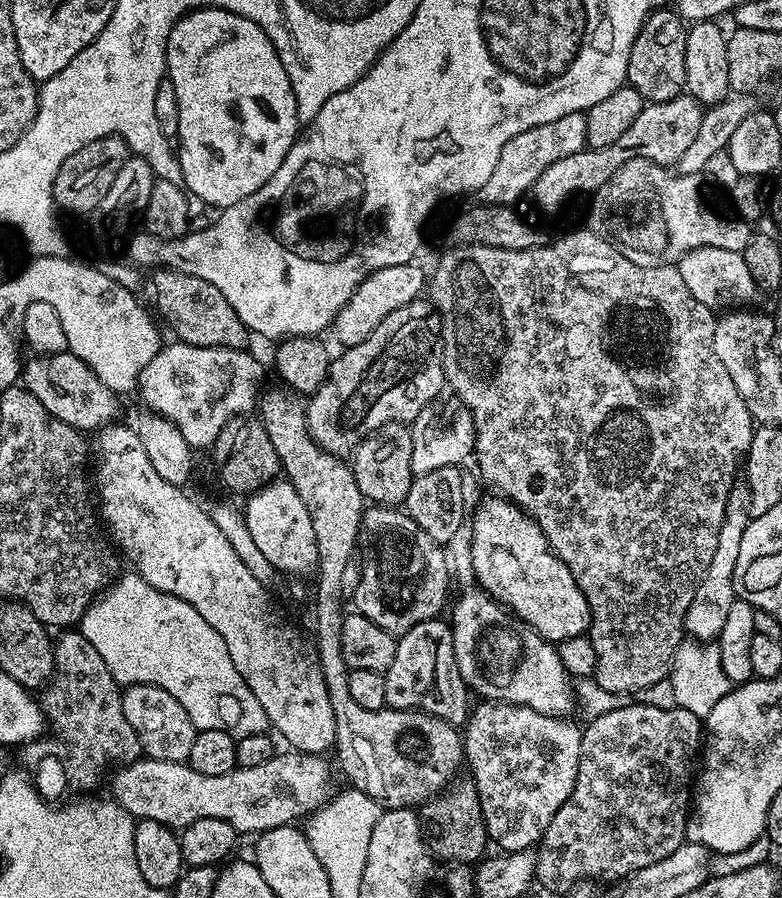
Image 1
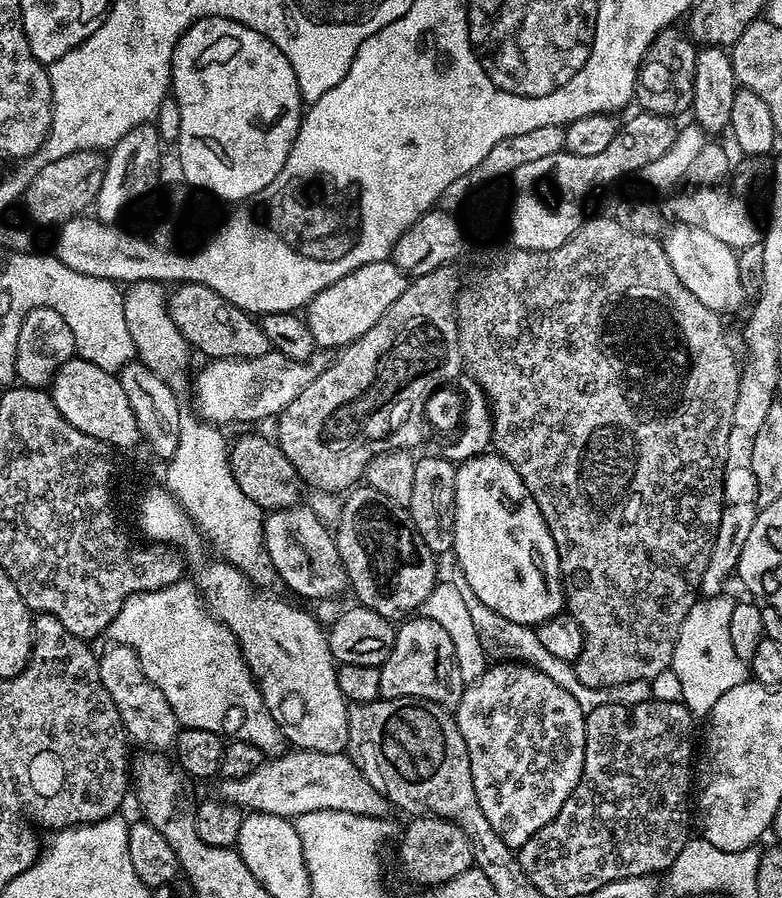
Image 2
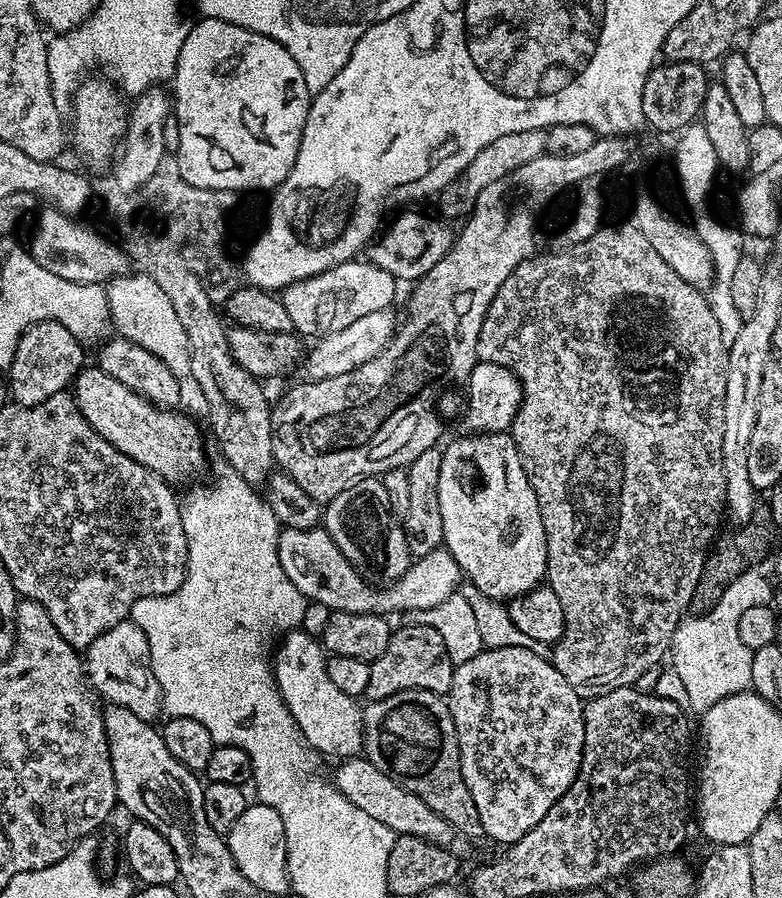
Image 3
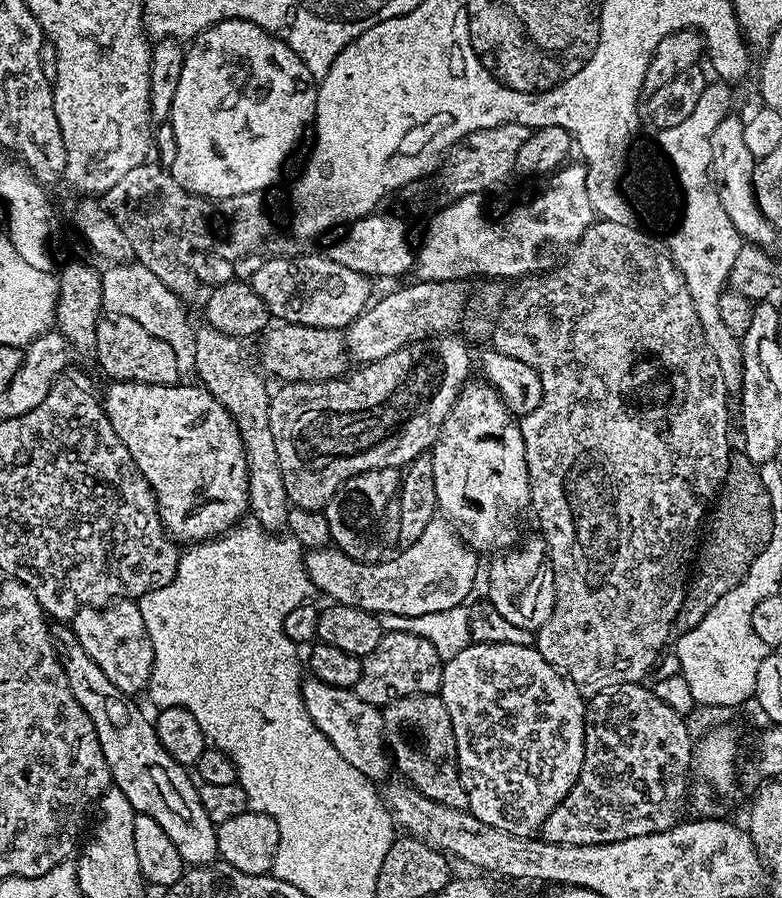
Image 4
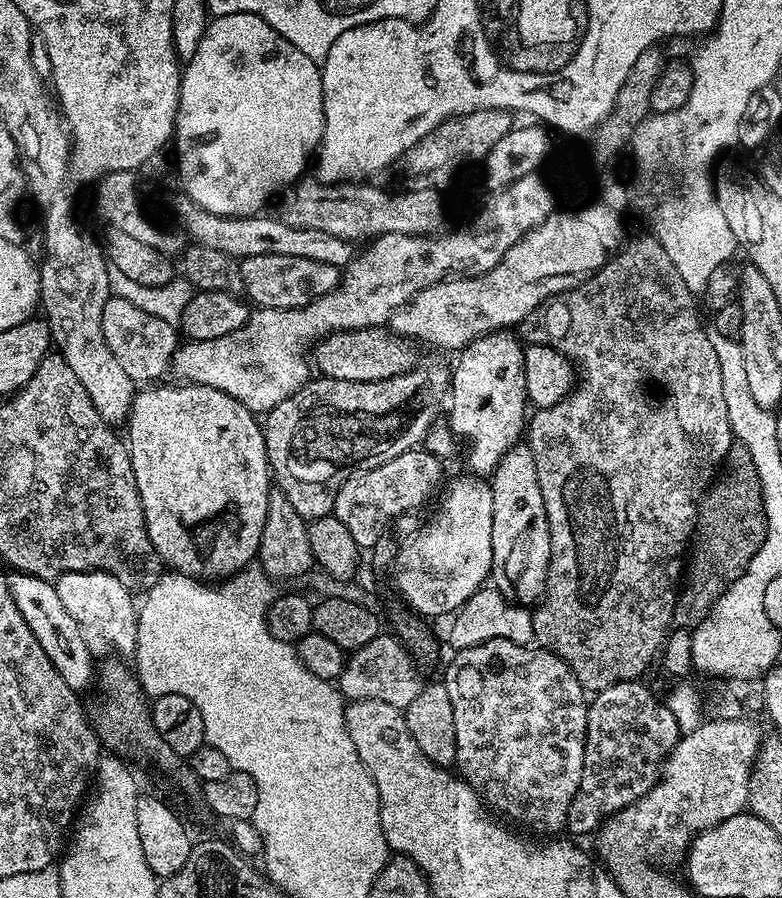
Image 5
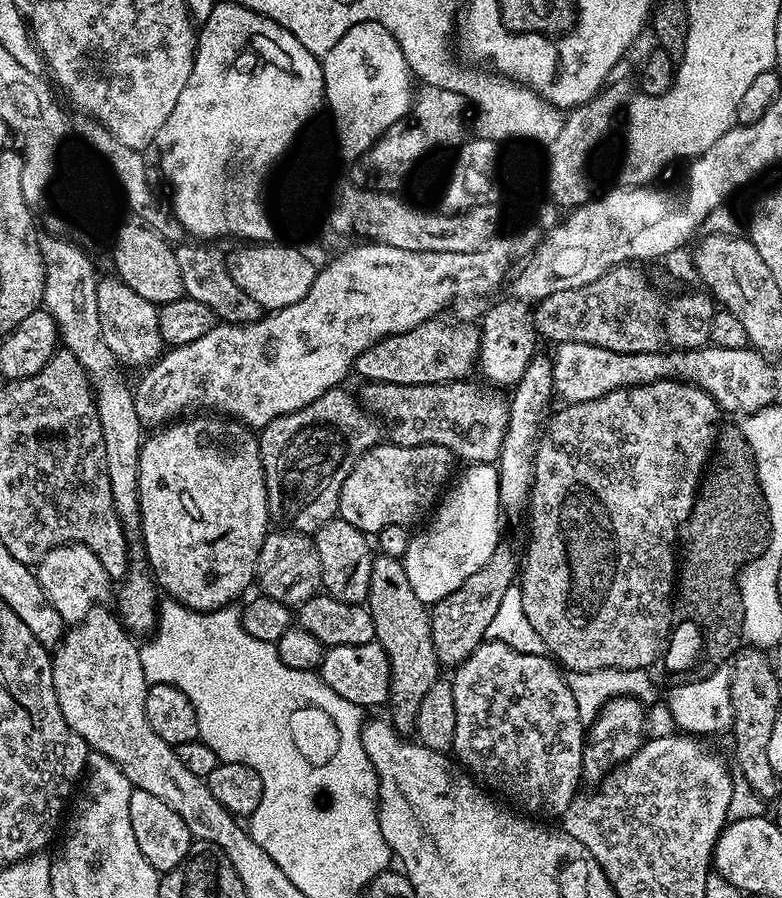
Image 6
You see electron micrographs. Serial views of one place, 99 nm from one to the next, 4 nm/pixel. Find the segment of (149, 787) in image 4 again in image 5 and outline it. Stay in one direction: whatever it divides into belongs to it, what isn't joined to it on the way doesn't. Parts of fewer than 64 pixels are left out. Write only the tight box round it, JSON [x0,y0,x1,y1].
[7,570,94,694]

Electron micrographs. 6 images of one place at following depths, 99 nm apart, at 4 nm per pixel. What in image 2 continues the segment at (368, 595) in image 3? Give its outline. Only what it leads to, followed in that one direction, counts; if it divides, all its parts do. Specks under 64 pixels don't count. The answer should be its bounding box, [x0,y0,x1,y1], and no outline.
[264,506,349,602]

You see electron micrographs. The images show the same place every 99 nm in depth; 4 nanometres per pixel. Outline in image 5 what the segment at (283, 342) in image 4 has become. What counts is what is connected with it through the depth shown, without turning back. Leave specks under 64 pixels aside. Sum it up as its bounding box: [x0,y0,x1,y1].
[314,327,418,382]

